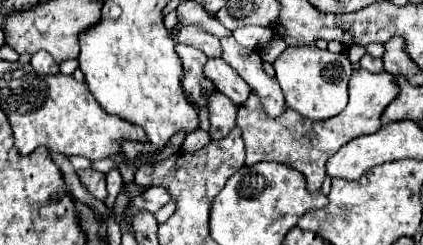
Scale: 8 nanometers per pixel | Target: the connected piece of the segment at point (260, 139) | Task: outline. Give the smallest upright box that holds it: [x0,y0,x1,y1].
[237,68,397,192]

